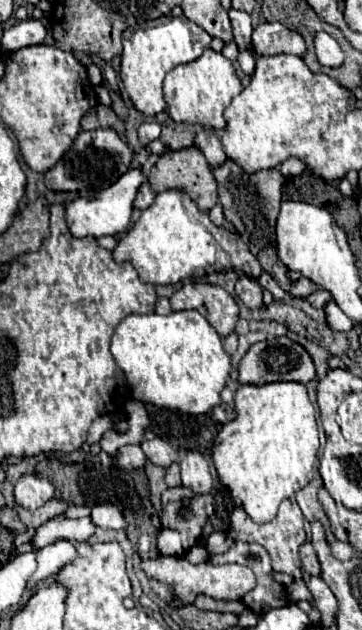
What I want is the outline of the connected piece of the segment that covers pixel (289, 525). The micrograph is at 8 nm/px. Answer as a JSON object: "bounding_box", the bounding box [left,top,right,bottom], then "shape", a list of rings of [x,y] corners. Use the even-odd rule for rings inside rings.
{"bounding_box":[228,500,310,598],"shape":[[[284,500],[282,502],[282,508],[278,512],[278,516],[272,520],[272,522],[266,522],[266,524],[256,524],[250,520],[250,516],[244,512],[242,506],[236,506],[232,516],[230,516],[230,532],[228,532],[234,540],[242,540],[242,542],[256,542],[256,544],[262,544],[270,558],[272,558],[272,568],[278,570],[278,572],[286,572],[290,576],[294,576],[294,582],[290,586],[286,586],[286,592],[288,592],[288,598],[292,596],[298,596],[298,598],[308,598],[310,596],[310,590],[306,588],[304,580],[302,580],[302,570],[300,570],[300,556],[298,556],[298,550],[304,542],[308,542],[308,536],[306,536],[306,530],[304,530],[304,516],[302,516],[302,510],[296,502],[290,502],[290,500]]]}

